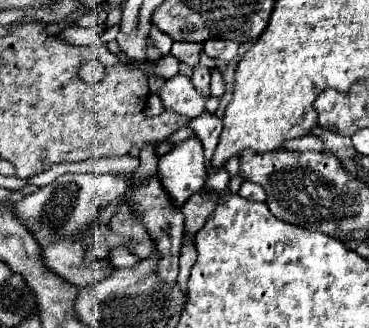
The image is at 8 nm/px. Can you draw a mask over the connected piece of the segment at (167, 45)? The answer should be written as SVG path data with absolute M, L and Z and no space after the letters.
M150 28L150 40L152 40L152 44L154 44L156 48L160 48L164 54L166 54L166 52L170 52L172 42L174 42L168 34L160 32L158 28Z

